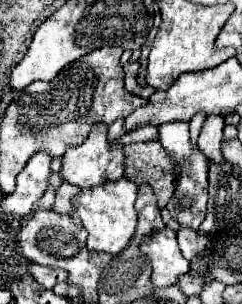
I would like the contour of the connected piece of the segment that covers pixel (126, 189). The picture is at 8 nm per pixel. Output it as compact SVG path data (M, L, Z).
M120 178L116 182L106 182L104 186L96 186L92 190L80 190L78 186L68 186L62 182L62 186L56 190L56 204L54 212L65 215L65 210L70 216L76 216L82 220L82 226L88 230L88 250L96 252L108 252L116 256L122 252L136 230L136 210L134 202L138 196L138 186L128 180Z

